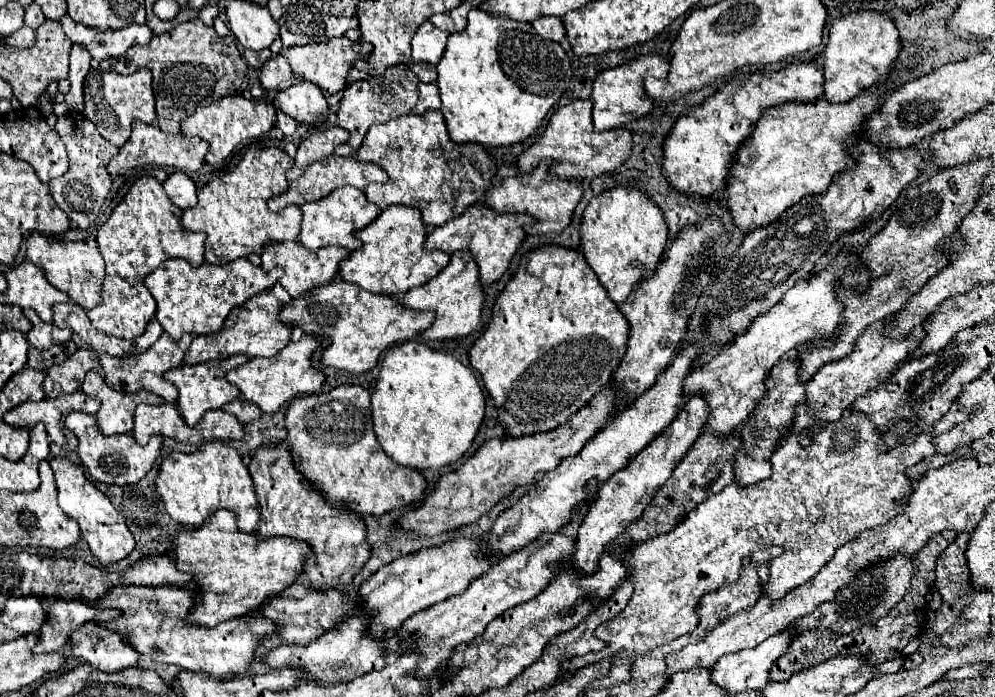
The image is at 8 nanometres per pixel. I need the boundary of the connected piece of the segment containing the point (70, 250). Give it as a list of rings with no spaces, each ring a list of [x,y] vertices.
[[[32,232],[28,236],[26,254],[34,266],[40,266],[46,272],[46,278],[54,288],[66,292],[84,310],[92,310],[94,306],[100,304],[100,288],[104,280],[104,260],[96,246],[90,246],[86,242],[52,240],[50,236]]]

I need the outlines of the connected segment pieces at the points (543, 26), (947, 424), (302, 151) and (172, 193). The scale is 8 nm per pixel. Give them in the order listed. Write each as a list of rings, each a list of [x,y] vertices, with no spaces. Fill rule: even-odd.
[[[556,16],[538,18],[538,20],[532,22],[532,26],[542,38],[548,38],[548,40],[554,40],[554,42],[562,42],[562,38],[564,38],[564,24]]]
[[[950,410],[946,416],[942,416],[942,418],[936,422],[934,434],[942,434],[942,432],[950,430],[950,428],[954,428],[958,422],[962,422],[962,420],[966,420],[966,418],[968,418],[968,412],[964,412],[964,410]]]
[[[334,126],[334,128],[326,130],[326,132],[318,132],[318,134],[312,134],[312,136],[304,138],[304,140],[300,142],[300,146],[298,146],[298,152],[296,152],[296,158],[294,158],[294,160],[296,160],[296,162],[294,162],[294,168],[286,174],[288,180],[300,178],[300,176],[304,174],[304,170],[306,170],[308,164],[330,156],[332,150],[342,142],[342,140],[336,138],[336,136],[340,136],[340,134],[336,134],[336,132],[340,132],[340,130],[342,130],[342,128]]]
[[[174,172],[168,176],[168,180],[164,182],[164,190],[170,196],[170,200],[186,210],[192,208],[196,204],[196,184],[192,182],[190,176],[186,176],[184,172]]]

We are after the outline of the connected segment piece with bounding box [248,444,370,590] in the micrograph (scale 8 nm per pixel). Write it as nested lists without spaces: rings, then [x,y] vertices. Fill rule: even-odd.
[[[272,444],[258,448],[256,456],[248,464],[248,470],[260,504],[258,536],[292,536],[312,548],[312,554],[304,560],[302,574],[298,574],[296,582],[310,590],[328,590],[340,584],[350,584],[370,558],[366,524],[354,512],[338,510],[334,504],[326,502],[324,496],[320,496],[320,492],[294,468],[290,450],[284,446]]]

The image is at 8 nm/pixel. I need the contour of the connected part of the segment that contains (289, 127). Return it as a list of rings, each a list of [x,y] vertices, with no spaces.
[[[278,112],[278,122],[276,122],[276,128],[280,128],[286,136],[294,134],[296,126],[298,126],[298,122],[296,122],[292,116],[286,116],[284,112]]]

